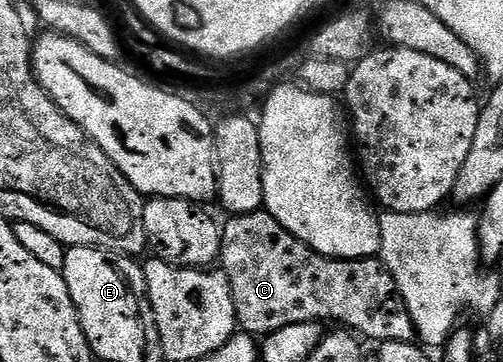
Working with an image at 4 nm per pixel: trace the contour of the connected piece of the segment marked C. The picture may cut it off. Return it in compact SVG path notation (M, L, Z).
M267 210L234 216L225 221L220 234L218 264L230 282L236 323L245 333L263 338L282 330L282 326L294 326L298 322L314 324L337 320L340 323L337 325L359 334L365 341L413 342L417 339L410 310L400 297L396 279L388 273L383 260L339 260L333 256L318 254L310 246L296 240L294 234L287 232Z

